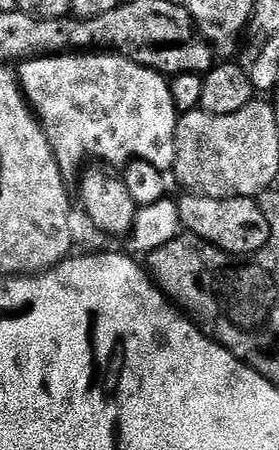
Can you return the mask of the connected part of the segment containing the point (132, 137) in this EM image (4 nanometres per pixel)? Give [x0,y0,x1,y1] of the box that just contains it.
[16,52,180,179]

